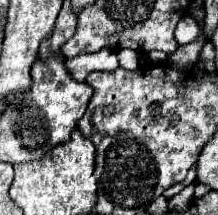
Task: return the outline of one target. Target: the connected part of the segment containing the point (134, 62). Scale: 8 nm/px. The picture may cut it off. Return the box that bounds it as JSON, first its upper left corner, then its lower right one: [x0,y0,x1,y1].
[117,50,141,70]

